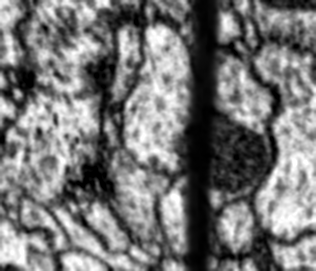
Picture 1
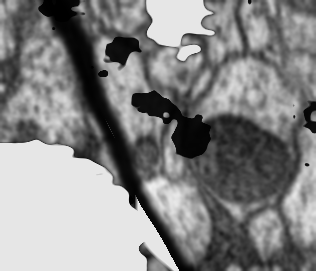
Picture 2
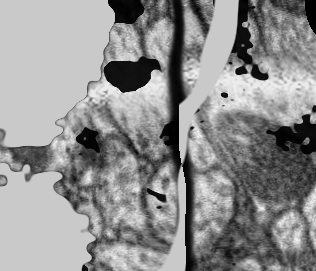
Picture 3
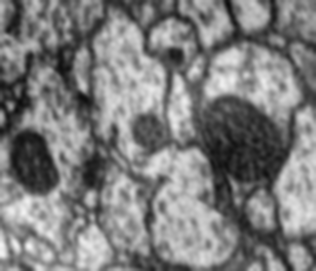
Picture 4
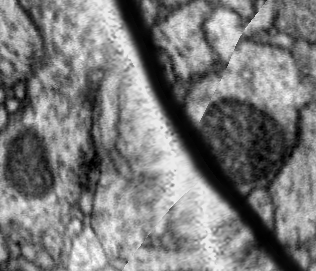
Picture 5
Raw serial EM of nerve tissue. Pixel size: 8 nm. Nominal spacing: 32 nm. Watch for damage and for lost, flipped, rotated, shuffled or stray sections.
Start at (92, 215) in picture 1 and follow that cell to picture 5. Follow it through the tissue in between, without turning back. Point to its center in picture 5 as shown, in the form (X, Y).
(87, 256)

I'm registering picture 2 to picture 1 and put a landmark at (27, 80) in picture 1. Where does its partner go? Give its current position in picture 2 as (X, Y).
(11, 74)

